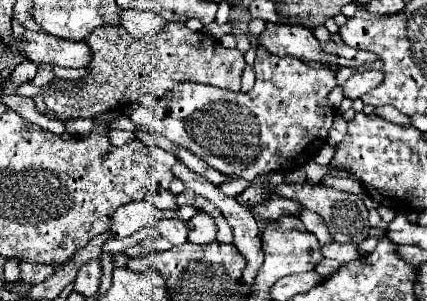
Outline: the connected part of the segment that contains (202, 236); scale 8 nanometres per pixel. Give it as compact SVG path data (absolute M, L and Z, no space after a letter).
M199 212L191 220L187 220L185 224L189 228L189 236L187 236L189 242L193 242L193 244L215 242L215 222L213 222L211 216Z

